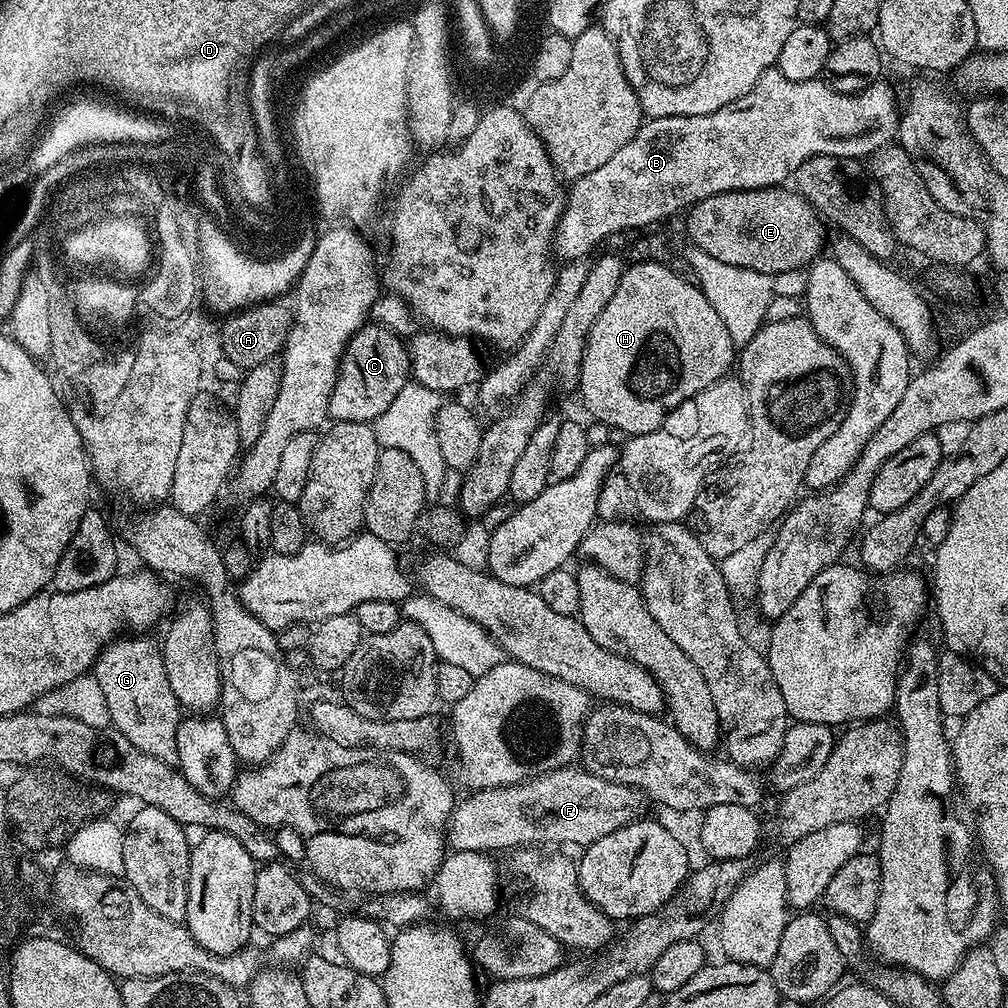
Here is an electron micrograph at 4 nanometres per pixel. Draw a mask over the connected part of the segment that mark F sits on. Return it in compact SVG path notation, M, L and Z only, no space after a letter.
M576 766L553 768L523 784L484 788L468 795L472 796L457 803L448 821L446 844L452 852L492 854L495 848L515 850L540 843L587 846L641 819L646 805L646 797L638 789L598 778Z

